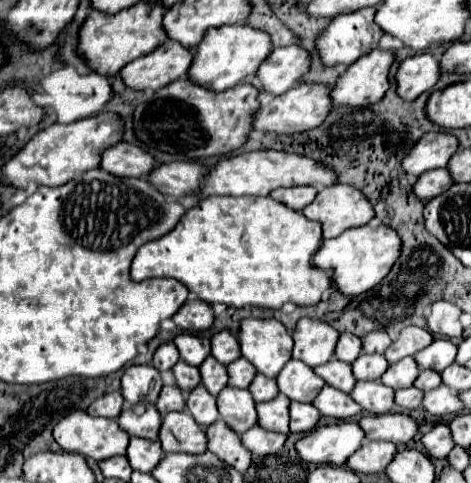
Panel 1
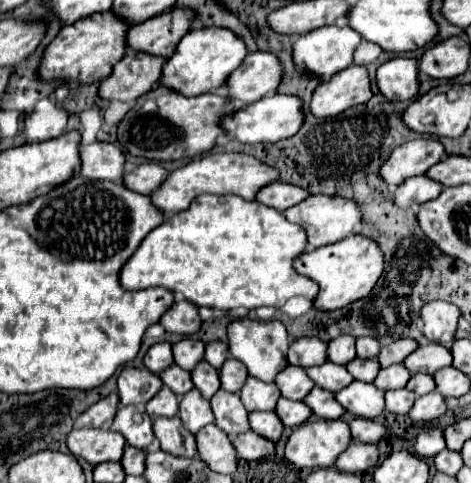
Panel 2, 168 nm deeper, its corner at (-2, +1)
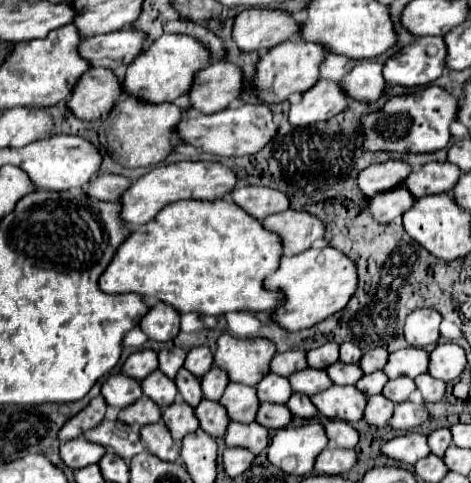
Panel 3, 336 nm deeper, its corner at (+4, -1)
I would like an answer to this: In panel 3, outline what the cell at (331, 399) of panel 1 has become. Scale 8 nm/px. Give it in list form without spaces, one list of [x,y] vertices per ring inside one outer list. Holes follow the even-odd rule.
[[[294,393],[294,395],[288,399],[286,407],[288,407],[296,417],[304,417],[304,419],[314,419],[314,417],[318,417],[318,409],[314,409],[314,403],[312,403],[310,397],[304,395],[304,393]]]

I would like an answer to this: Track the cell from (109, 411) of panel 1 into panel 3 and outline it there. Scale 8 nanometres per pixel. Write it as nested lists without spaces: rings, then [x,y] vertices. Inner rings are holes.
[[[96,397],[90,401],[90,405],[86,409],[82,409],[82,413],[74,415],[58,433],[60,441],[70,441],[70,439],[76,439],[80,435],[84,435],[86,431],[94,429],[102,419],[104,419],[104,413],[106,413],[106,401],[104,397]]]

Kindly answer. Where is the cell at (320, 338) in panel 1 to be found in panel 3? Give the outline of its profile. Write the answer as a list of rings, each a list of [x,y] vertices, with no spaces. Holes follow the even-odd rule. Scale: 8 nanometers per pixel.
[[[284,351],[284,353],[276,353],[272,363],[270,363],[270,371],[278,373],[282,377],[290,377],[294,371],[306,369],[306,351]]]

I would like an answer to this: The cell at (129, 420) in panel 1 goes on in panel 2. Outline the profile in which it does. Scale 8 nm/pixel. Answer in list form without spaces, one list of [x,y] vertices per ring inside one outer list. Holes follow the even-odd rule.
[[[120,407],[110,431],[122,433],[126,443],[136,449],[148,449],[148,445],[154,441],[152,421],[142,409],[138,411],[138,407]]]

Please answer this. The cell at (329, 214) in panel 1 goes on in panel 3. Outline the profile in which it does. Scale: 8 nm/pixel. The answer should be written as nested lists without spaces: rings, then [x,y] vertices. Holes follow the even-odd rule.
[[[288,209],[276,215],[270,215],[262,221],[262,225],[276,235],[282,237],[284,253],[286,255],[298,255],[312,247],[314,241],[320,241],[326,233],[326,225],[318,221],[312,213],[306,213],[304,209]]]

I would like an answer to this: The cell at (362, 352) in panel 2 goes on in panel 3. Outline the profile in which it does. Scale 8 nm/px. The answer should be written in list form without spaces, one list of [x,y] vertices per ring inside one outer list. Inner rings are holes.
[[[342,343],[340,345],[340,361],[342,363],[358,363],[362,357],[362,349],[354,343]]]

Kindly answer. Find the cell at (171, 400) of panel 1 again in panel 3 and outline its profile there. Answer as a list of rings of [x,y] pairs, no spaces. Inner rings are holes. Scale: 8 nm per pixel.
[[[146,395],[140,397],[136,403],[128,405],[126,409],[120,411],[118,419],[132,425],[134,429],[140,429],[144,425],[150,425],[150,423],[158,423],[162,419],[162,409],[158,409],[158,405],[154,405],[154,401],[150,401]]]

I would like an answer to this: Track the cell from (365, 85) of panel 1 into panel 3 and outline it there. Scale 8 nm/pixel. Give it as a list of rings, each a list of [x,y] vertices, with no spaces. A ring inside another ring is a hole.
[[[320,81],[312,89],[308,89],[300,103],[290,109],[290,123],[304,127],[310,123],[326,121],[348,107],[350,99],[342,89],[338,89],[336,81]]]

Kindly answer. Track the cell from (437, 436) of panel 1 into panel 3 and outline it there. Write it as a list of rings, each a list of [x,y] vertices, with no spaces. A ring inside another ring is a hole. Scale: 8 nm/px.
[[[408,433],[408,435],[400,435],[392,441],[386,441],[382,445],[382,455],[392,457],[404,465],[414,465],[418,459],[426,457],[430,453],[428,441],[424,435],[420,433]]]

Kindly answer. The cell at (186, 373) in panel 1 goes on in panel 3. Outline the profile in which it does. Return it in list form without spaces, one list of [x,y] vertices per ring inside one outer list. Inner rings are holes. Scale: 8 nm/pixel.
[[[160,371],[150,373],[142,385],[142,391],[146,397],[150,397],[154,403],[158,403],[160,407],[168,407],[170,403],[176,401],[178,389],[174,389],[174,381],[170,377],[166,377]]]

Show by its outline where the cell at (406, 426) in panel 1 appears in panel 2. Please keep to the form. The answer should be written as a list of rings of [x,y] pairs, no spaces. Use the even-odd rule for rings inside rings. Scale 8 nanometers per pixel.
[[[356,417],[348,425],[350,425],[352,441],[358,441],[358,443],[376,443],[386,433],[386,427],[380,421],[372,421],[372,419]]]

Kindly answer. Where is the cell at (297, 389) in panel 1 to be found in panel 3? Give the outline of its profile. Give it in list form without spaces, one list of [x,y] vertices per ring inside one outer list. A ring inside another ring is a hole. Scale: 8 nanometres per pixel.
[[[268,373],[258,385],[258,399],[264,403],[286,403],[292,395],[292,387],[290,381],[286,377],[278,377],[274,373]]]

